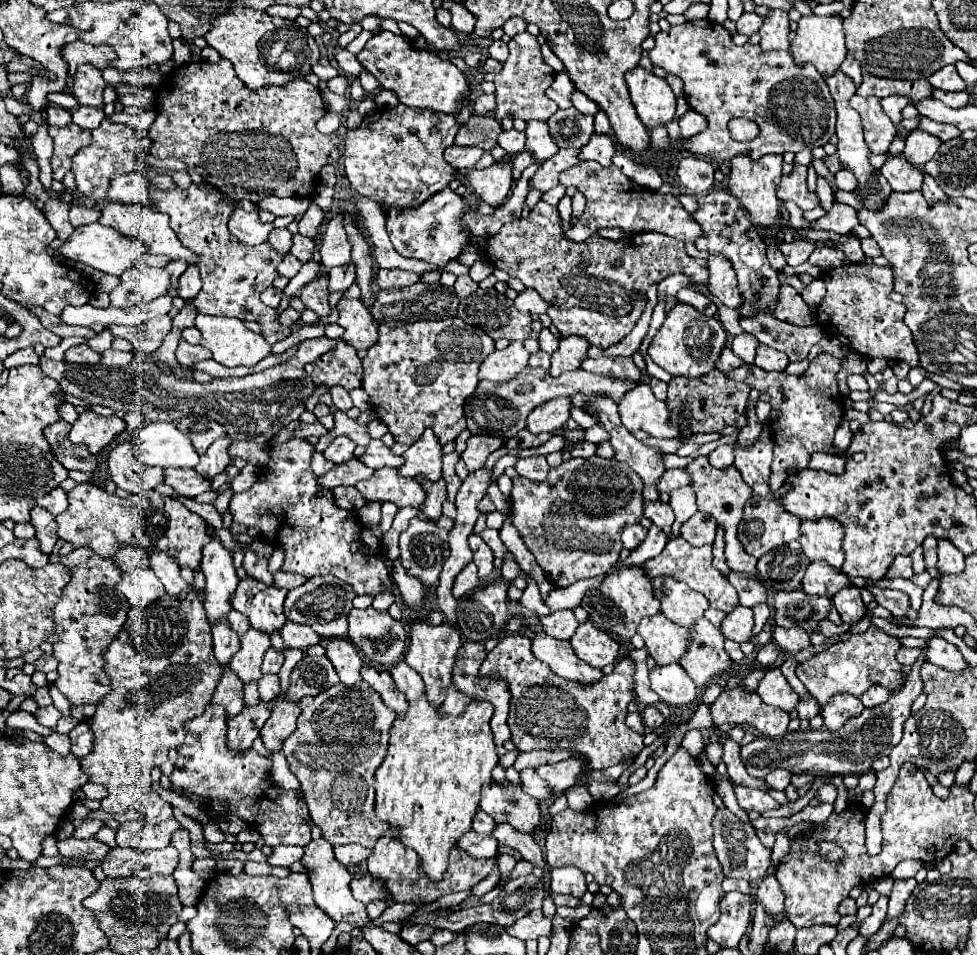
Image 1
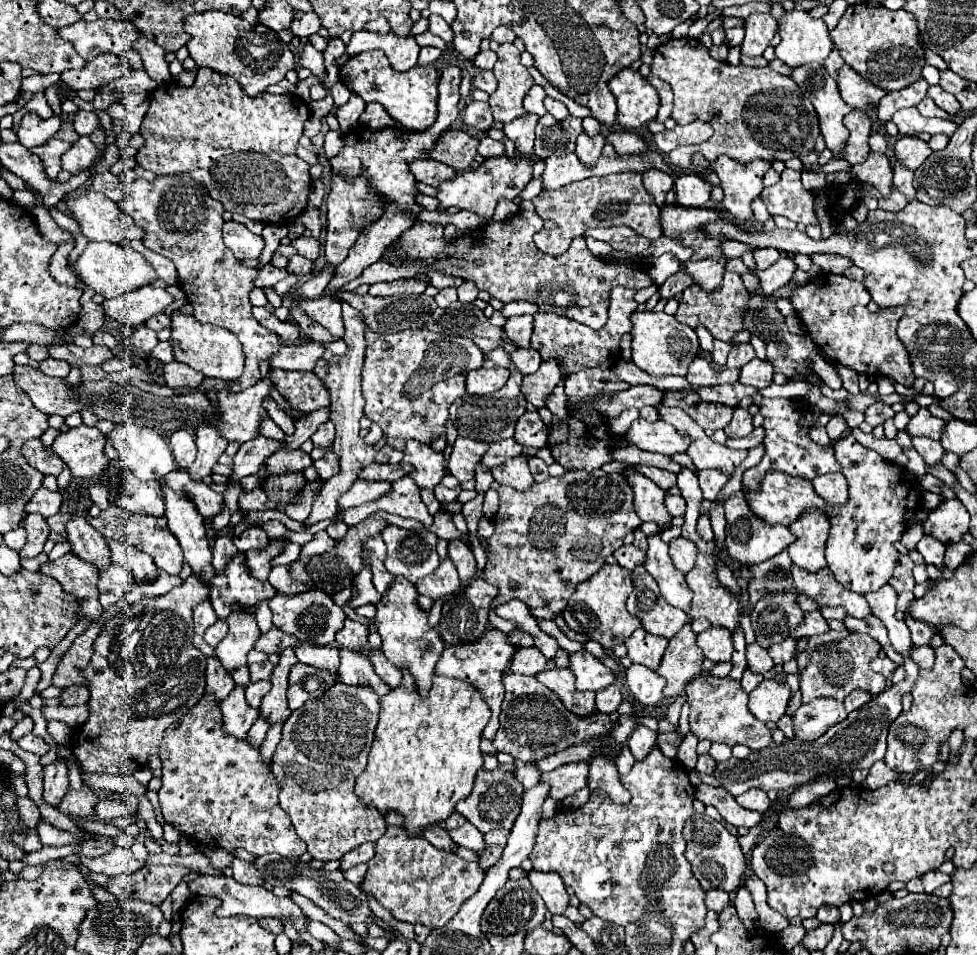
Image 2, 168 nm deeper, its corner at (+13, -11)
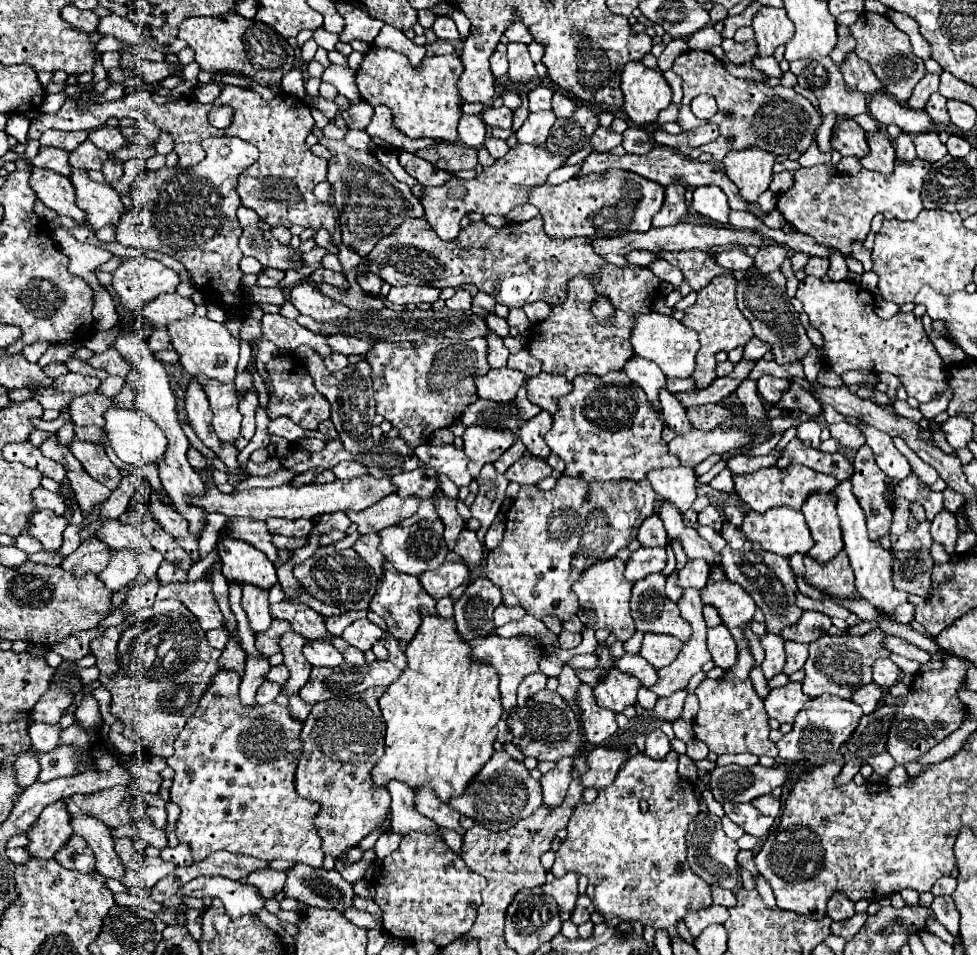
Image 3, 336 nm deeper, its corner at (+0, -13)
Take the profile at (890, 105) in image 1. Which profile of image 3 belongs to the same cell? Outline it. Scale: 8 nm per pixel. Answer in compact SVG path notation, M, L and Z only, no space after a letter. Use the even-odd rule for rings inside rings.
M925 74L925 76L919 80L919 84L915 86L913 96L909 98L907 104L909 104L913 110L923 110L925 102L929 100L929 96L931 96L933 92L937 92L937 88L939 88L939 76L937 76L937 74Z

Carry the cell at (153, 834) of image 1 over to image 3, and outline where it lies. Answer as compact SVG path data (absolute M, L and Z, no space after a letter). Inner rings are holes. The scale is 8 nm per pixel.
M71 836L55 854L55 860L69 870L77 872L93 872L95 870L95 856L91 848L87 848L87 842L79 836Z

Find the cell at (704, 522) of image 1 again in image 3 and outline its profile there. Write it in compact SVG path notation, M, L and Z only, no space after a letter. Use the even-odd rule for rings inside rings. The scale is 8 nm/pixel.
M691 560L683 570L677 574L677 586L679 588L703 588L709 580L709 568L701 560Z

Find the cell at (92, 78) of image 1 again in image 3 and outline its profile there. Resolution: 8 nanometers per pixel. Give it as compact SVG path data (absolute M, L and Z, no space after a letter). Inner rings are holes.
M101 126L101 128L93 130L93 132L89 132L89 140L95 146L103 148L105 152L109 152L109 154L117 152L123 146L129 146L129 140L121 136L119 128L111 128L111 126Z

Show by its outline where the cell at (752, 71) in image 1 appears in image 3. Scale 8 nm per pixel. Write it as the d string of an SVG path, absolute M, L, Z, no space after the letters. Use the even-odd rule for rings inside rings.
M689 50L681 54L673 62L673 70L683 78L683 100L679 108L677 124L683 130L691 130L693 126L699 126L699 118L691 112L691 100L703 92L715 96L719 110L717 116L713 116L707 122L715 122L719 126L719 138L711 144L695 148L689 156L693 160L699 158L699 154L709 152L717 162L723 160L723 156L729 150L741 150L749 146L759 146L773 154L791 154L791 150L805 152L811 142L815 140L815 130L821 124L821 114L811 106L807 98L797 94L793 88L783 86L769 86L755 80L741 80L731 76L721 60L717 60L711 52L701 50Z

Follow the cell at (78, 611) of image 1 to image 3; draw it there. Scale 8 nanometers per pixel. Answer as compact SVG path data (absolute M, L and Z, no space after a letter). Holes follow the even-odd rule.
M89 538L83 540L81 546L61 562L61 568L75 576L83 576L83 572L99 574L107 566L109 556L111 550L107 544L103 544L97 538Z

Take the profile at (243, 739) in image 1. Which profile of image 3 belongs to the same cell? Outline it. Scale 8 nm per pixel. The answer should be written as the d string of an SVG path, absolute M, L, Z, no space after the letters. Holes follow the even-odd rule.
M247 656L245 658L245 672L241 680L241 690L239 696L243 698L243 704L253 706L255 704L255 692L263 678L269 672L269 658L267 656Z

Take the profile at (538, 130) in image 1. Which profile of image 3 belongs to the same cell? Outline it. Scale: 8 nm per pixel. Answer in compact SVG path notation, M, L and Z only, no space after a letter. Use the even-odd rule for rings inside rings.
M531 112L529 118L523 122L523 126L515 132L519 142L525 144L533 144L533 146L543 146L547 136L549 136L549 128L555 124L555 114L549 112Z

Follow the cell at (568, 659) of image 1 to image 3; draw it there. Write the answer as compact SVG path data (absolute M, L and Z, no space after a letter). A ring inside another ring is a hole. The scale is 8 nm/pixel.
M587 684L579 686L579 706L583 708L583 724L587 728L587 740L591 746L601 746L617 734L619 726L615 722L615 714L595 704L593 690L587 688Z

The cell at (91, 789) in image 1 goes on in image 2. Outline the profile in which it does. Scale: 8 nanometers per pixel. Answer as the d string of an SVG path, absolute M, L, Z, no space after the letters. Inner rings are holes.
M100 800L94 806L94 814L98 820L106 818L118 818L118 816L134 816L136 808L132 808L126 802L110 802L110 800Z

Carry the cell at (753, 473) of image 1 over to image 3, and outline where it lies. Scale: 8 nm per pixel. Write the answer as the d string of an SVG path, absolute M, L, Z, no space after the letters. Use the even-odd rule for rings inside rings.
M661 388L659 390L659 402L661 402L661 414L665 424L677 434L677 432L689 432L691 424L687 424L687 414L685 408L681 406L681 402L667 390Z

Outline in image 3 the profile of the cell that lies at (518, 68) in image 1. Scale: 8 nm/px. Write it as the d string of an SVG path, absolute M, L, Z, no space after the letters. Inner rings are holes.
M507 44L507 58L509 58L509 78L513 82L531 82L537 72L535 64L527 52L527 44Z

